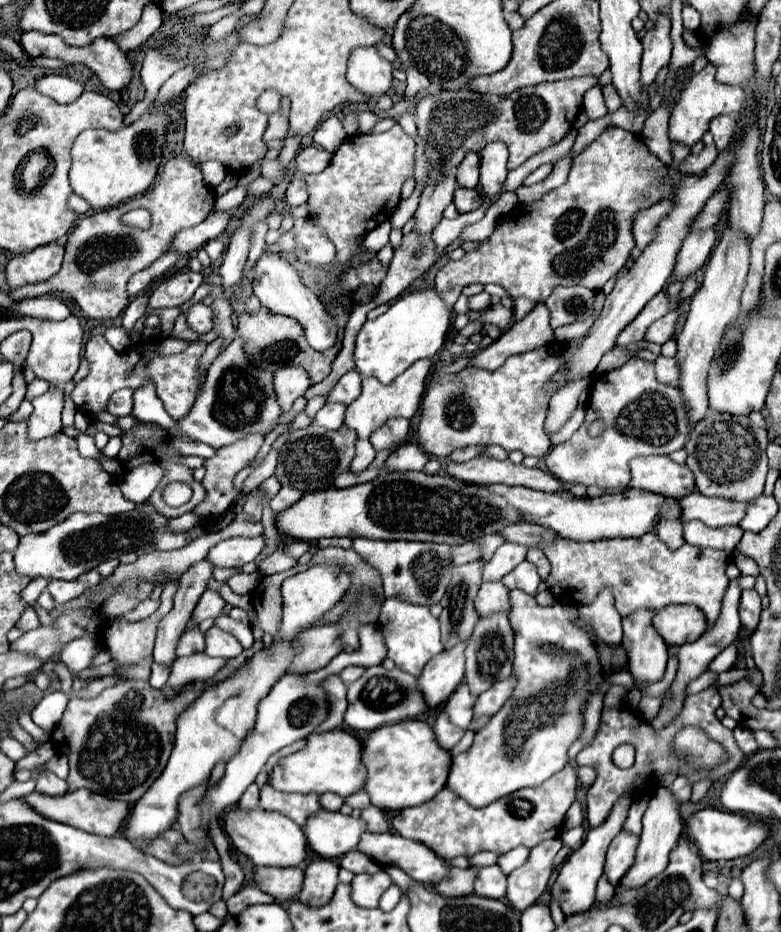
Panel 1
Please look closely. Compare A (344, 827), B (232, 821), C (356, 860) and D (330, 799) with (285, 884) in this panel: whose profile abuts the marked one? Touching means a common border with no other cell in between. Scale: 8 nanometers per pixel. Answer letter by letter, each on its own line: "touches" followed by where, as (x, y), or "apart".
A: apart
B: touches (278, 866)
C: apart
D: apart

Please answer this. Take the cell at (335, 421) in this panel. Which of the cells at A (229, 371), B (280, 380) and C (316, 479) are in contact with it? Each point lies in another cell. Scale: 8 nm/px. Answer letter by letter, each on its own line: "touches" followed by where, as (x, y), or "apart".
A: apart
B: apart
C: touches (326, 428)

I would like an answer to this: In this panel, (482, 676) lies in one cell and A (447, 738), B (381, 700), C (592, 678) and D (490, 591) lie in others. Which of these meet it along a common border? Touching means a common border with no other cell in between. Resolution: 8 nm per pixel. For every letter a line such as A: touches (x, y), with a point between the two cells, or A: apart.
A: apart
B: apart
C: touches (514, 640)
D: touches (492, 612)

